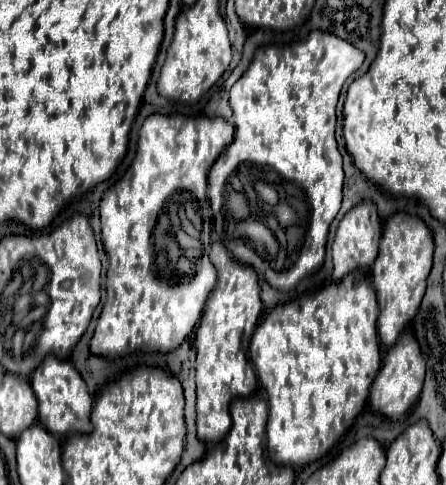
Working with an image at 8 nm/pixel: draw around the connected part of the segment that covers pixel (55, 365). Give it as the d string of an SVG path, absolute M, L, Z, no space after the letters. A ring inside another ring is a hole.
M47 355L43 363L31 375L31 387L39 401L39 423L47 427L47 431L57 435L71 435L89 431L89 413L91 413L91 395L87 391L85 381L79 371L69 361L61 361L55 355Z

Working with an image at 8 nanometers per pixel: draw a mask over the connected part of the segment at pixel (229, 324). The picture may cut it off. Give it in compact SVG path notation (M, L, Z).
M211 243L211 263L217 267L217 287L207 299L203 317L195 329L197 349L197 437L207 443L221 441L231 429L229 403L235 397L247 397L257 387L257 375L251 367L247 347L255 325L263 313L259 275L253 267L235 263L223 243Z

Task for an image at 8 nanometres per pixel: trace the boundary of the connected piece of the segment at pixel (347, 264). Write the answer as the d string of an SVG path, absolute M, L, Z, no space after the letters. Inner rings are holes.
M361 201L341 219L341 223L337 227L335 241L333 241L333 265L335 265L333 279L339 281L341 277L345 277L347 273L351 273L355 269L369 267L377 257L379 239L381 239L381 223L379 223L377 207L373 201Z

